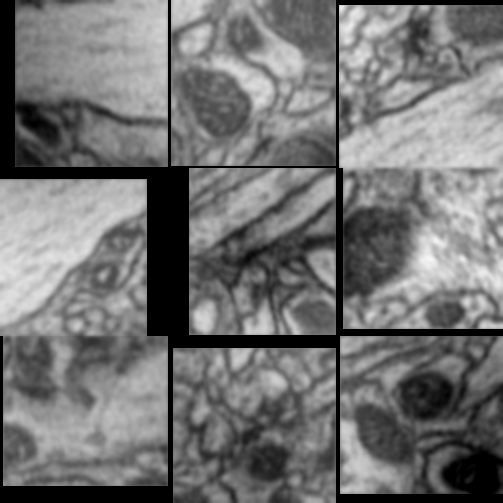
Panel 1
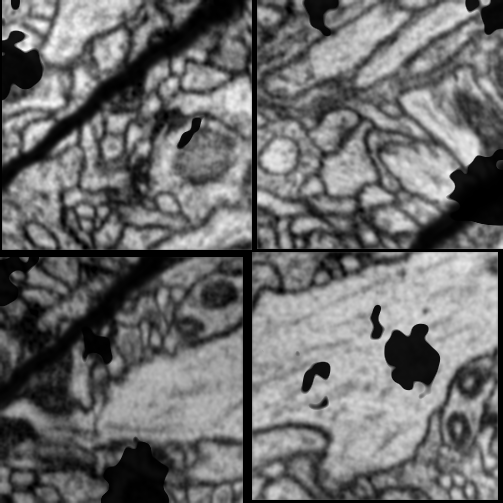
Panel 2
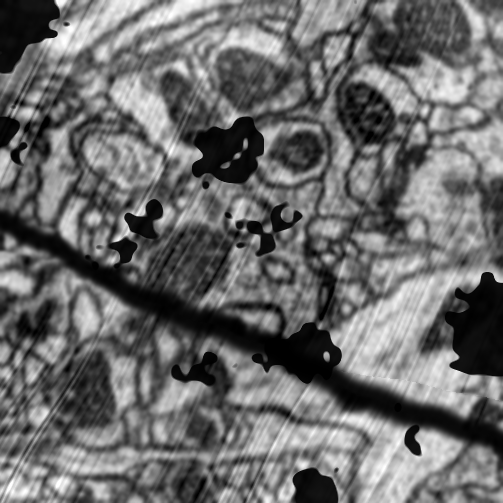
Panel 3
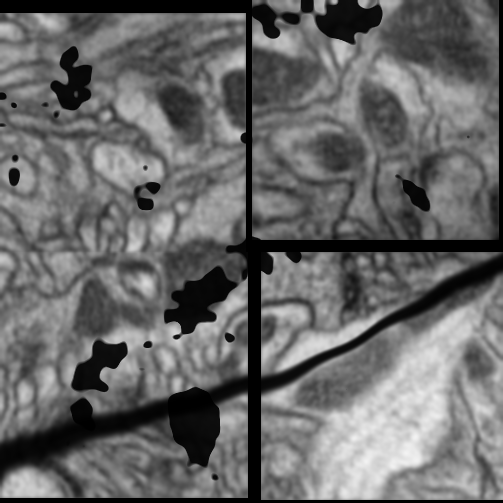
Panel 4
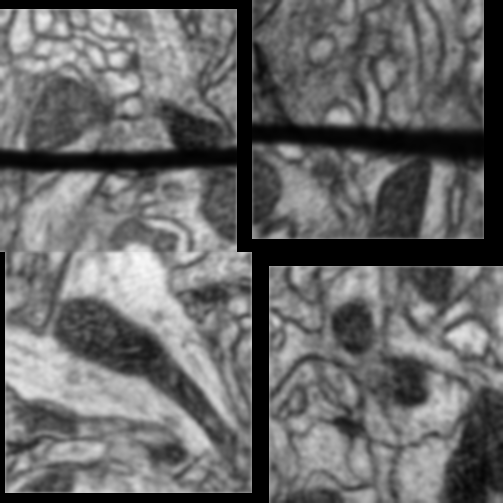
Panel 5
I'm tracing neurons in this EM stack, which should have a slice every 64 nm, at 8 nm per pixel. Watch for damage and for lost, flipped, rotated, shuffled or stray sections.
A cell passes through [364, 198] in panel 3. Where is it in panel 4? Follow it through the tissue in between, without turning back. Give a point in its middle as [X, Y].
[388, 196]

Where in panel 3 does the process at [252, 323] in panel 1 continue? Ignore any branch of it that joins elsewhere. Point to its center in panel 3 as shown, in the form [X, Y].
[58, 175]

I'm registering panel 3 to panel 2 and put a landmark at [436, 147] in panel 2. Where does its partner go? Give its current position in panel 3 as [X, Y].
[132, 131]

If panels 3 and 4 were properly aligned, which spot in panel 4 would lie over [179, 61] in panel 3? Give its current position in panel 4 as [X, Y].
[184, 79]

